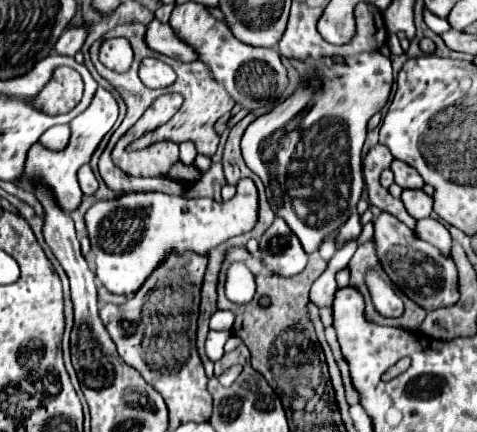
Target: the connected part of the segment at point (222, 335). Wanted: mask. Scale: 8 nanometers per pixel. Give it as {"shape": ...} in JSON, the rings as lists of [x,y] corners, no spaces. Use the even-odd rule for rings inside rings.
{"shape":[[[216,330],[208,332],[208,338],[206,338],[206,356],[208,356],[210,362],[216,362],[216,360],[222,358],[224,344],[226,344],[228,338],[230,338],[230,332],[216,332]]]}

